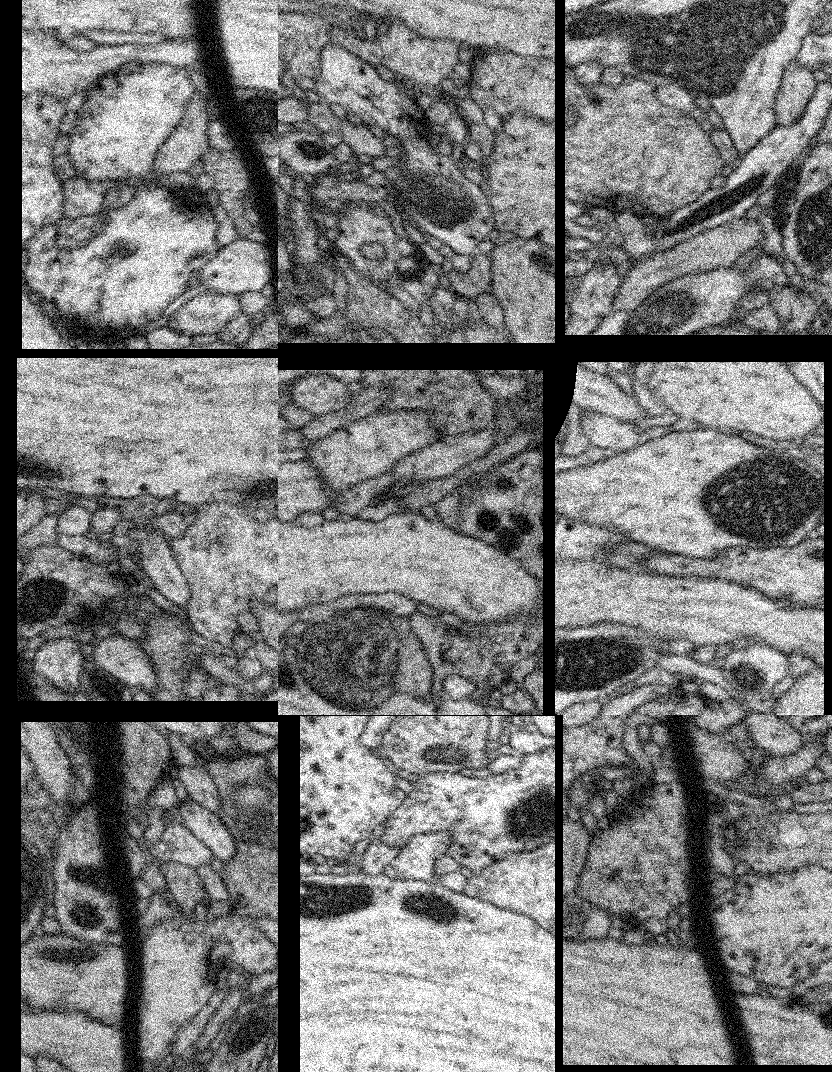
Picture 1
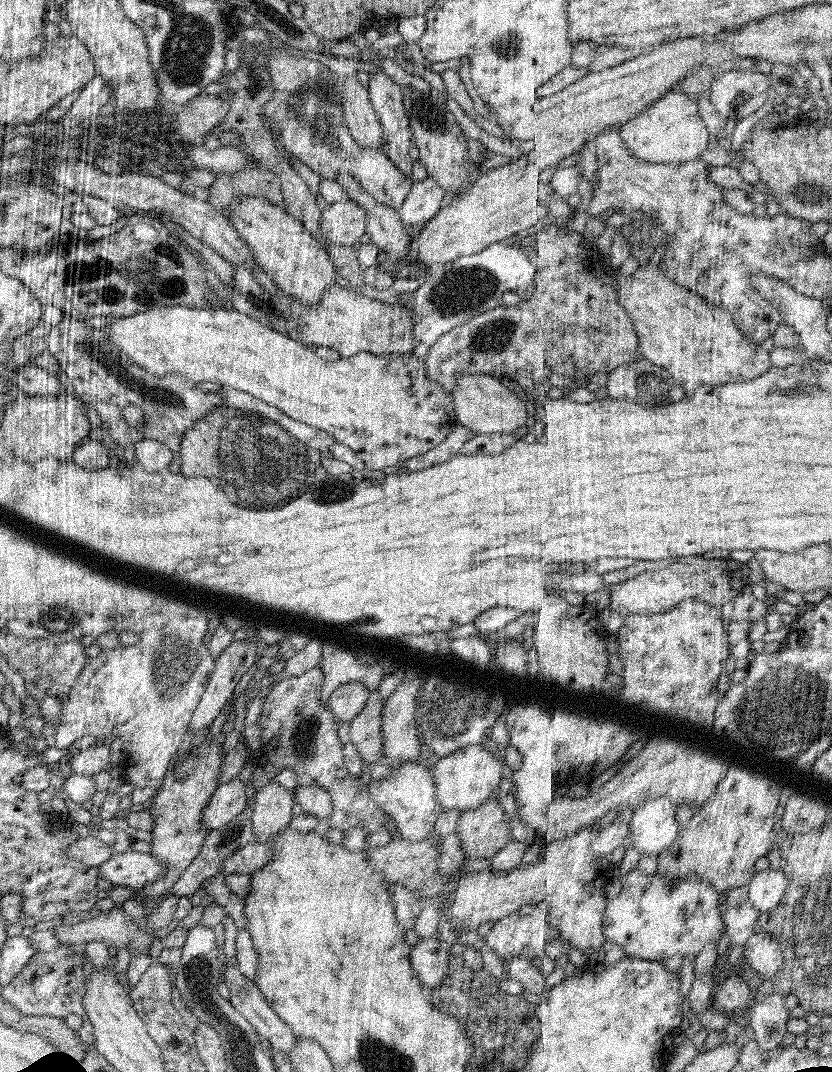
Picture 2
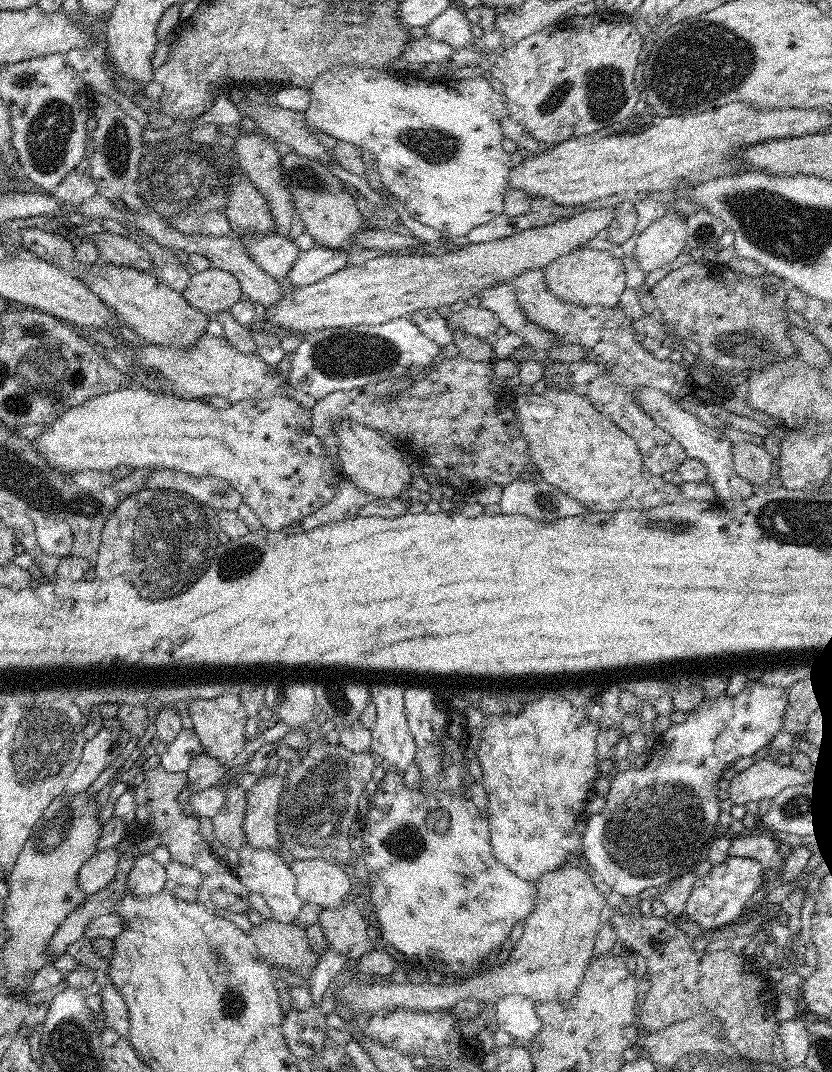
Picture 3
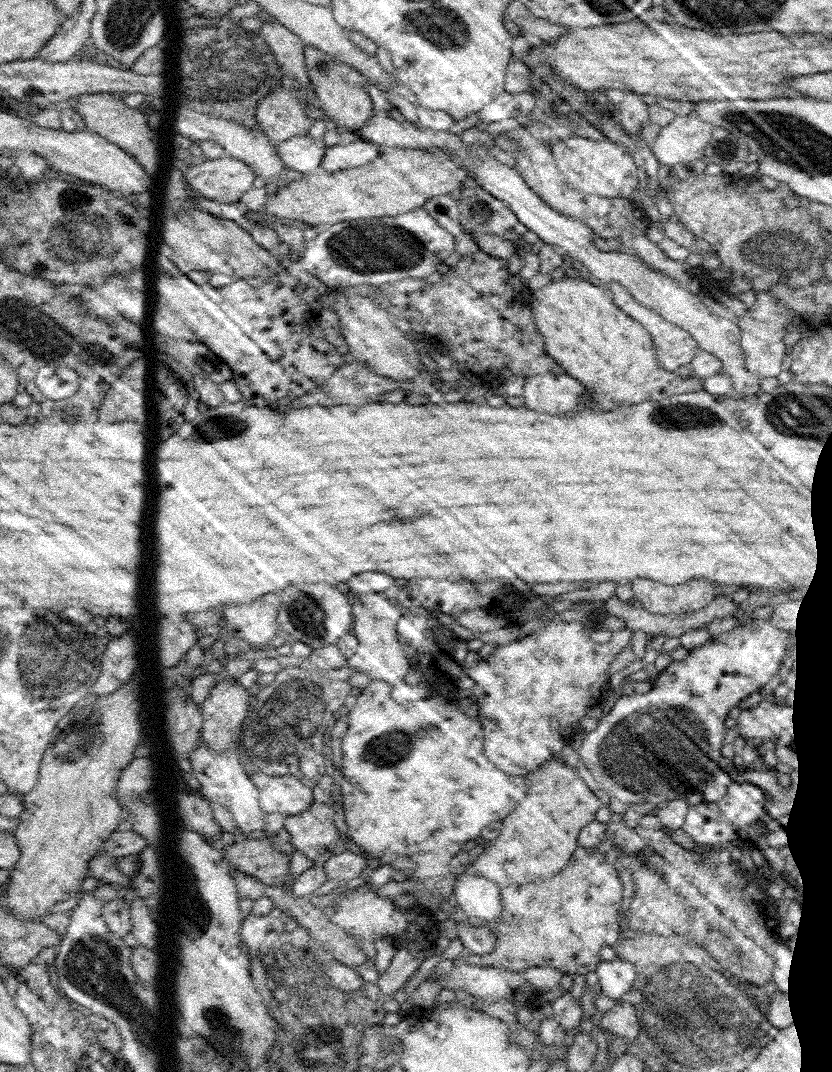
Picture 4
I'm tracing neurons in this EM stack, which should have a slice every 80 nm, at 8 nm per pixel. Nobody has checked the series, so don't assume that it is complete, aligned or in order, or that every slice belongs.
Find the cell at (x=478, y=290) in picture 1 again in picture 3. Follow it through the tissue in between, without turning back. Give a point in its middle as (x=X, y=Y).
(x=680, y=986)

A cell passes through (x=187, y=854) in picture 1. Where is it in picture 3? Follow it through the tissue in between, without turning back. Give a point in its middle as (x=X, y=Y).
(x=453, y=31)

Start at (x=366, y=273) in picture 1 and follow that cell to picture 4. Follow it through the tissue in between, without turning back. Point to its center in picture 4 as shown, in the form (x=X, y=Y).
(x=713, y=824)

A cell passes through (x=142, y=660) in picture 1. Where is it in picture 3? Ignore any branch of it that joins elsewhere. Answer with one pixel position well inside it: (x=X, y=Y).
(x=100, y=869)

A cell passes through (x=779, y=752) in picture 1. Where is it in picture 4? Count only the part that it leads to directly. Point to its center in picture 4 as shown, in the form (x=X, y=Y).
(x=340, y=158)

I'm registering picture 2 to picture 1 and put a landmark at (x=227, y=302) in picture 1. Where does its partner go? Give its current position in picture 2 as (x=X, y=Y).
(x=471, y=823)

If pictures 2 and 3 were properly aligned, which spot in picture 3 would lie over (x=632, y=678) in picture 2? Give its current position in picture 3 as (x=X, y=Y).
(x=503, y=794)

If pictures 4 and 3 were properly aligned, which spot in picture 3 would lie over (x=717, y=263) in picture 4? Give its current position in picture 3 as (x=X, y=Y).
(x=699, y=361)

